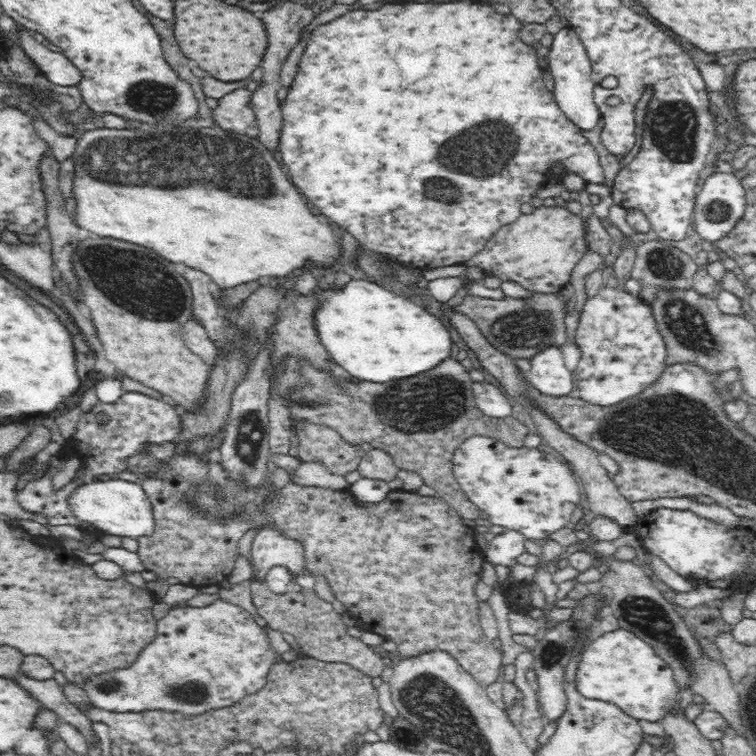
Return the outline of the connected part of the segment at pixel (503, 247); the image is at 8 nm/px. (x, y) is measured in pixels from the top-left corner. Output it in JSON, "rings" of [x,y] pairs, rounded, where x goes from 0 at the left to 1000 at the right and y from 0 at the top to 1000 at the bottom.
{"rings":[[[741,272],[697,274],[677,296],[665,299],[642,323],[643,328],[614,349],[634,352],[642,361],[677,370],[705,388],[735,388],[754,374],[759,352],[778,331],[767,284]]]}

